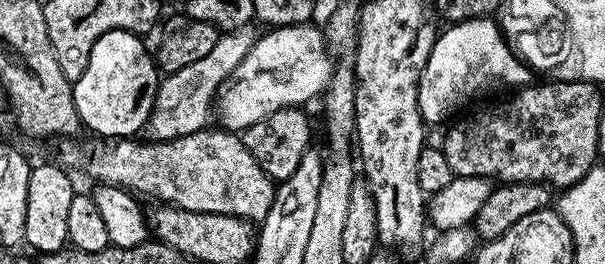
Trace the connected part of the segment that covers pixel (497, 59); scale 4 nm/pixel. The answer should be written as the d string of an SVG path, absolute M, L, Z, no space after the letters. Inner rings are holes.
M492 17L472 18L446 25L438 33L437 43L419 80L419 108L421 119L427 124L448 123L464 102L492 86L520 88L534 81L534 71L518 57L512 45L505 43L500 28L493 21Z

